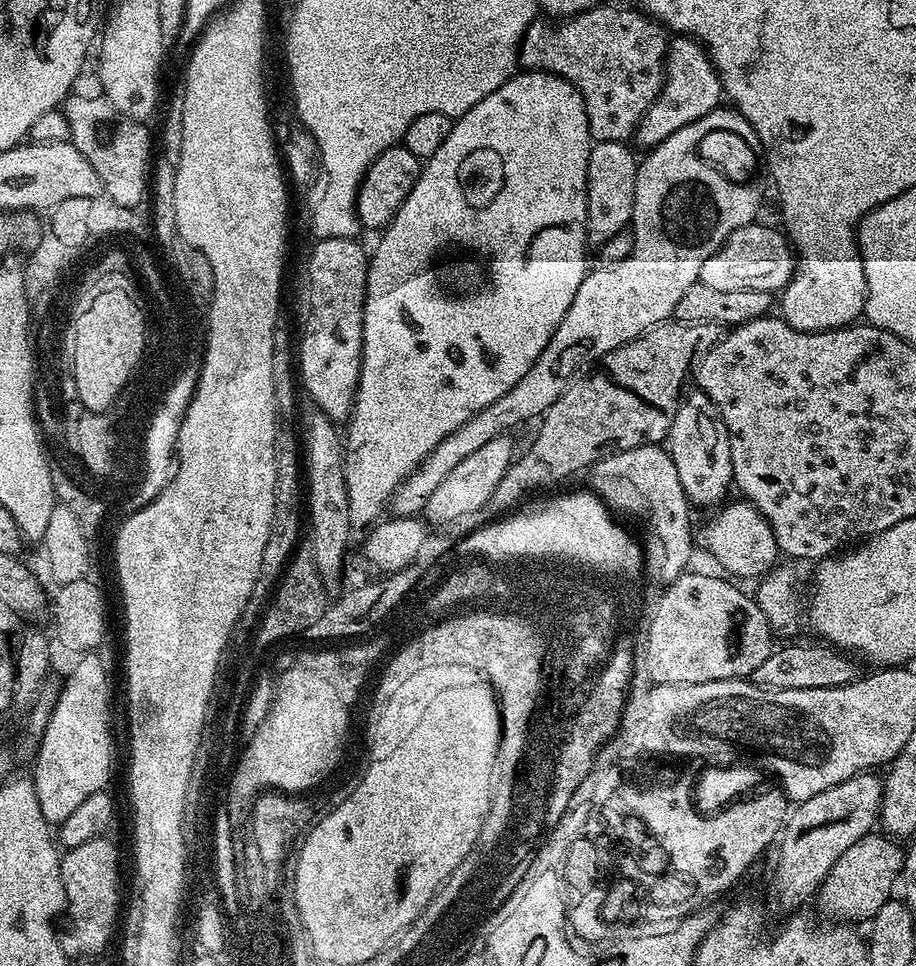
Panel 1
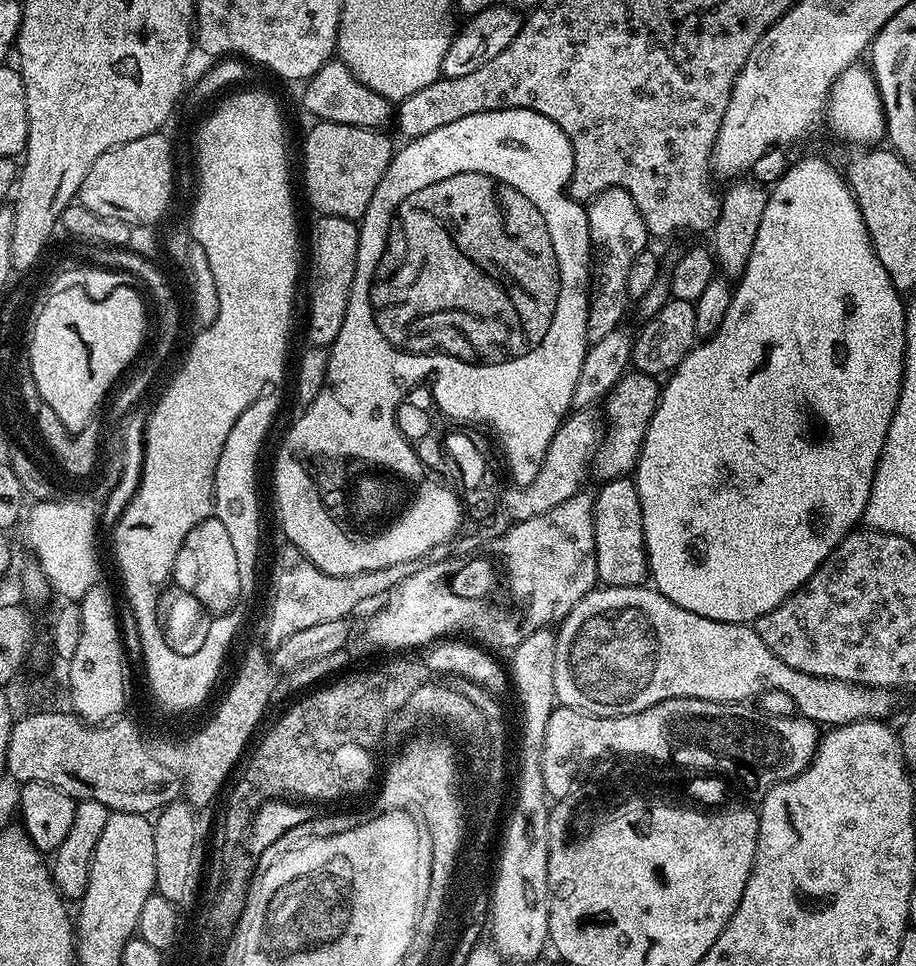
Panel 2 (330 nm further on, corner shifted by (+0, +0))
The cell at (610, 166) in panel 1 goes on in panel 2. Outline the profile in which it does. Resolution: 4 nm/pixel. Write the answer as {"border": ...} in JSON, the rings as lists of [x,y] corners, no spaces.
{"border":[[[611,188],[596,196],[589,201],[586,211],[588,237],[592,243],[586,334],[588,343],[593,344],[601,338],[606,338],[610,330],[625,323],[624,315],[630,307],[626,278],[630,274],[630,265],[634,263],[634,258],[638,258],[638,254],[649,247],[650,237],[646,222],[642,221],[641,212],[634,200],[621,188]]]}

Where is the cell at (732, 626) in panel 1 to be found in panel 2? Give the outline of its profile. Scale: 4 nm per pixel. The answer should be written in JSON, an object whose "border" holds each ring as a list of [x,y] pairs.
{"border":[[[631,479],[605,480],[594,492],[594,550],[596,578],[609,588],[640,586],[649,579],[648,551],[644,549],[644,531],[640,499]]]}

